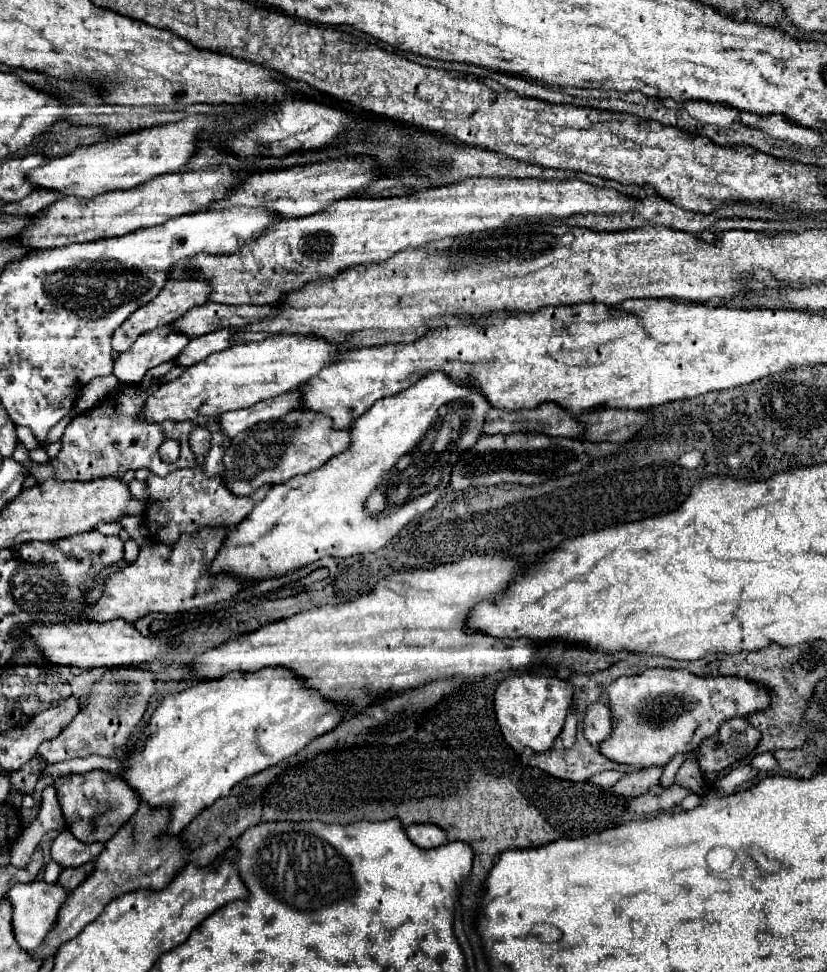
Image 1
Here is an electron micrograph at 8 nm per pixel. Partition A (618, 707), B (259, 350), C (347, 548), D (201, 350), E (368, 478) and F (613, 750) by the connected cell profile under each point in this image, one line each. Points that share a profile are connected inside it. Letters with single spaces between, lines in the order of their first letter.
A F
B
C E
D

